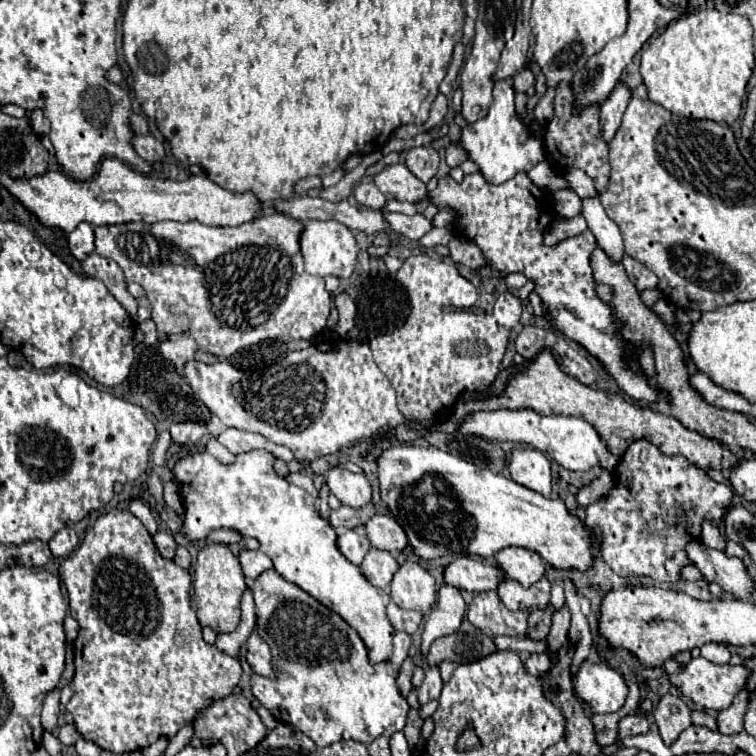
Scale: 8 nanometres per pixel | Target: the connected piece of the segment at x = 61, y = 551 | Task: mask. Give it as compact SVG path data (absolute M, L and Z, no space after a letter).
M64 527L64 529L60 529L52 537L52 541L48 545L50 545L52 555L56 555L56 557L68 557L78 547L78 535L76 535L74 529Z

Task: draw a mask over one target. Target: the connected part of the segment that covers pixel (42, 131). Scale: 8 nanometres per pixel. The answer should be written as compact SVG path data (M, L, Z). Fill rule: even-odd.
M40 109L32 111L32 125L38 135L48 135L48 131L50 131L50 121L44 117L44 113Z

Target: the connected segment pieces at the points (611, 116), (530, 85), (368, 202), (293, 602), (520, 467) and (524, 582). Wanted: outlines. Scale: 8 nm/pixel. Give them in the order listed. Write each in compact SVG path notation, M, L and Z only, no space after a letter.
M616 85L616 89L610 93L610 97L600 107L600 127L602 127L602 139L610 143L622 123L622 115L630 101L630 89L624 85Z
M528 67L518 71L512 79L514 79L514 91L532 93L532 89L534 89L534 75L532 75L532 71Z
M372 181L358 183L356 189L354 189L354 197L360 205L370 207L370 209L382 209L384 203L386 203L384 195L380 193L380 189L376 189L376 185Z
M274 569L264 571L250 583L256 601L256 631L268 643L272 651L274 677L252 675L250 689L252 695L272 713L280 723L294 725L306 737L310 737L318 747L332 745L342 739L354 739L364 745L372 743L376 737L392 737L392 733L406 727L406 717L410 705L400 693L396 679L402 661L408 657L412 645L412 635L398 631L394 637L394 653L388 661L372 665L368 659L368 649L360 635L334 611L324 607L312 595L302 591L298 585L284 581Z
M518 447L510 455L508 471L516 483L544 497L550 497L552 475L550 475L550 461L544 453L530 447Z
M524 547L502 549L500 553L496 553L496 563L510 579L518 581L526 589L544 575L542 557L536 551L530 551Z

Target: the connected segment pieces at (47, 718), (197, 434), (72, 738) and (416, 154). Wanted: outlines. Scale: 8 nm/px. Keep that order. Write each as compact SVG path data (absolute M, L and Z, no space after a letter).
M54 689L48 693L48 697L44 699L44 709L42 709L42 727L52 731L56 727L58 721L58 713L60 713L60 689Z
M180 421L170 425L172 439L178 445L188 445L188 443L198 443L202 435L206 433L206 423L204 421Z
M62 725L60 727L60 733L58 733L58 739L64 743L64 745L74 745L76 743L76 739L80 737L80 733L76 731L76 727L74 725Z
M414 147L406 155L406 167L422 183L428 183L440 167L440 157L438 157L436 149L432 149L432 147Z

